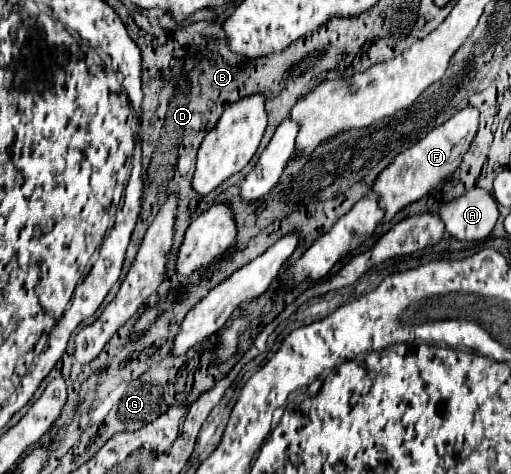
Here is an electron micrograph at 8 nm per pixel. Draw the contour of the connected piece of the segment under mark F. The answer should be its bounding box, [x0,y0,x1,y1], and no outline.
[372,107,478,223]

